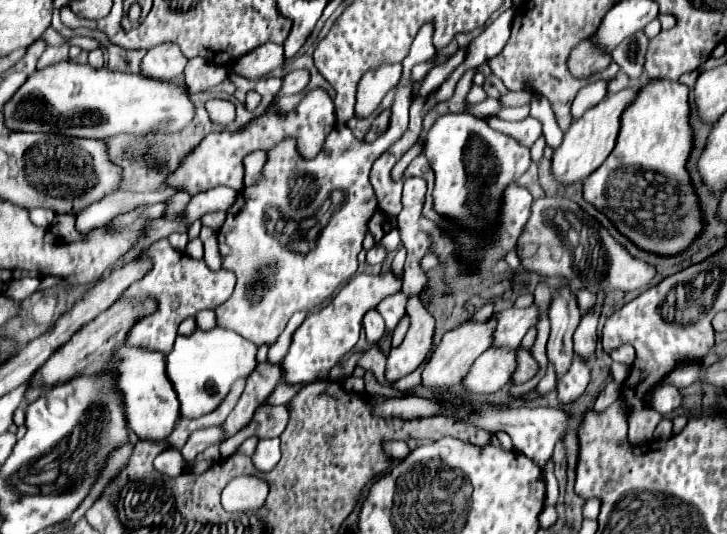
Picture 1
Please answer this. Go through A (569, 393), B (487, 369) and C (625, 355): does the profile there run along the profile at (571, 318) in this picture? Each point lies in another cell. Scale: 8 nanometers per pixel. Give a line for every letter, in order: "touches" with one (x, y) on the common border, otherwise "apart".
A: touches (568, 369)
B: apart
C: apart

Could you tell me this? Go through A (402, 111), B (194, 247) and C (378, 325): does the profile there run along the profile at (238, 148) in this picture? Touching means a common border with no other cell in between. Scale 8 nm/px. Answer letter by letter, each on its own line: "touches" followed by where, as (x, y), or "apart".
A: touches (296, 148)
B: apart
C: apart

